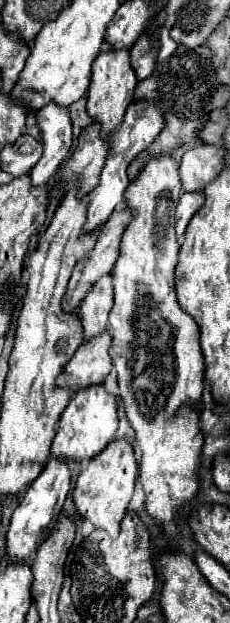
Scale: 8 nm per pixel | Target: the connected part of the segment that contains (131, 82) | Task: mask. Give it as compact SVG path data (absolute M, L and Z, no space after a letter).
M103 48L93 62L93 76L87 92L87 112L93 120L101 124L101 136L109 136L121 124L129 102L133 102L135 86L137 86L137 76L131 66L129 48L125 50Z

